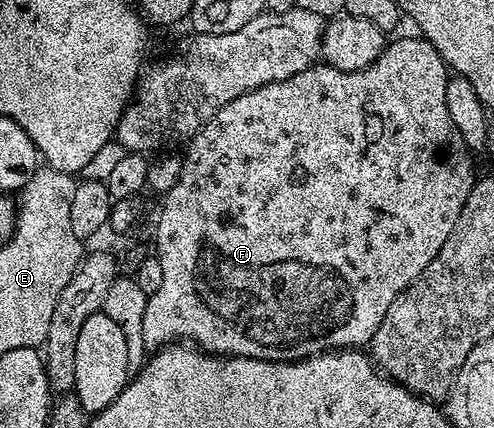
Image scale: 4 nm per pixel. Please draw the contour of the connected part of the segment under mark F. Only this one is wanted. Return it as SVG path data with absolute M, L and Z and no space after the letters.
M403 36L400 40L392 39L383 53L374 60L365 70L356 72L342 72L336 68L326 66L312 66L301 74L293 74L287 80L273 82L269 86L261 86L257 90L249 90L241 94L241 98L233 98L229 106L221 106L217 114L209 123L204 124L201 131L191 137L186 145L187 156L182 157L183 169L180 172L176 185L162 197L163 209L159 212L159 225L155 228L155 248L162 265L162 285L157 286L147 298L145 306L145 326L143 327L143 347L147 350L158 350L168 347L176 342L190 342L198 346L202 351L217 356L244 356L245 358L257 358L258 360L277 360L290 362L292 360L307 360L311 356L320 356L323 352L336 350L355 350L360 346L370 345L377 326L381 326L381 318L393 306L393 302L400 294L406 292L407 287L422 276L424 270L433 262L433 258L445 246L445 238L453 234L453 226L457 226L457 218L461 218L461 210L471 193L471 187L475 185L477 173L475 164L471 161L472 149L463 141L463 135L453 126L453 118L449 118L449 106L445 100L449 69L447 63L437 54L437 50L428 40L415 36Z

